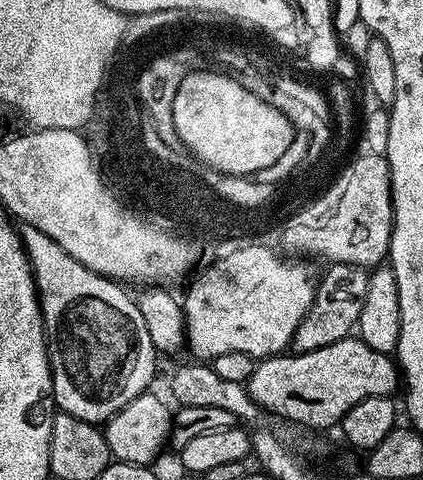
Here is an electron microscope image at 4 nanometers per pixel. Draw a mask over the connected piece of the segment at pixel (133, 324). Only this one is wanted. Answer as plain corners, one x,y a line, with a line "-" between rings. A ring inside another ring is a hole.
27,225
22,228
21,238
39,291
37,303
43,313
45,351
51,356
54,406
62,414
72,415
86,423
106,424
108,419
125,409
129,401
144,394
155,379
157,352
149,337
149,329
145,329
145,317
141,317
138,302
132,296
130,299
116,280
106,279
81,265
81,261
69,257
53,237

